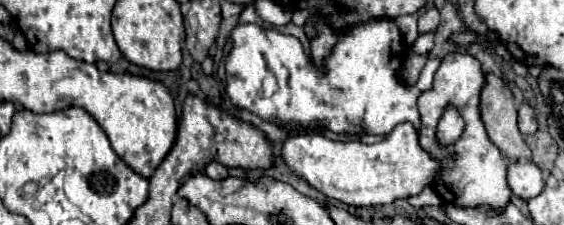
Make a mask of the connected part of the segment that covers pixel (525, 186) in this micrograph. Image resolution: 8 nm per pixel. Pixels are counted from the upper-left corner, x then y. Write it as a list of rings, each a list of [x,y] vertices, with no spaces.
[[[513,161],[509,163],[509,187],[511,191],[529,201],[537,197],[543,191],[543,171],[535,163],[525,163],[525,161]]]

